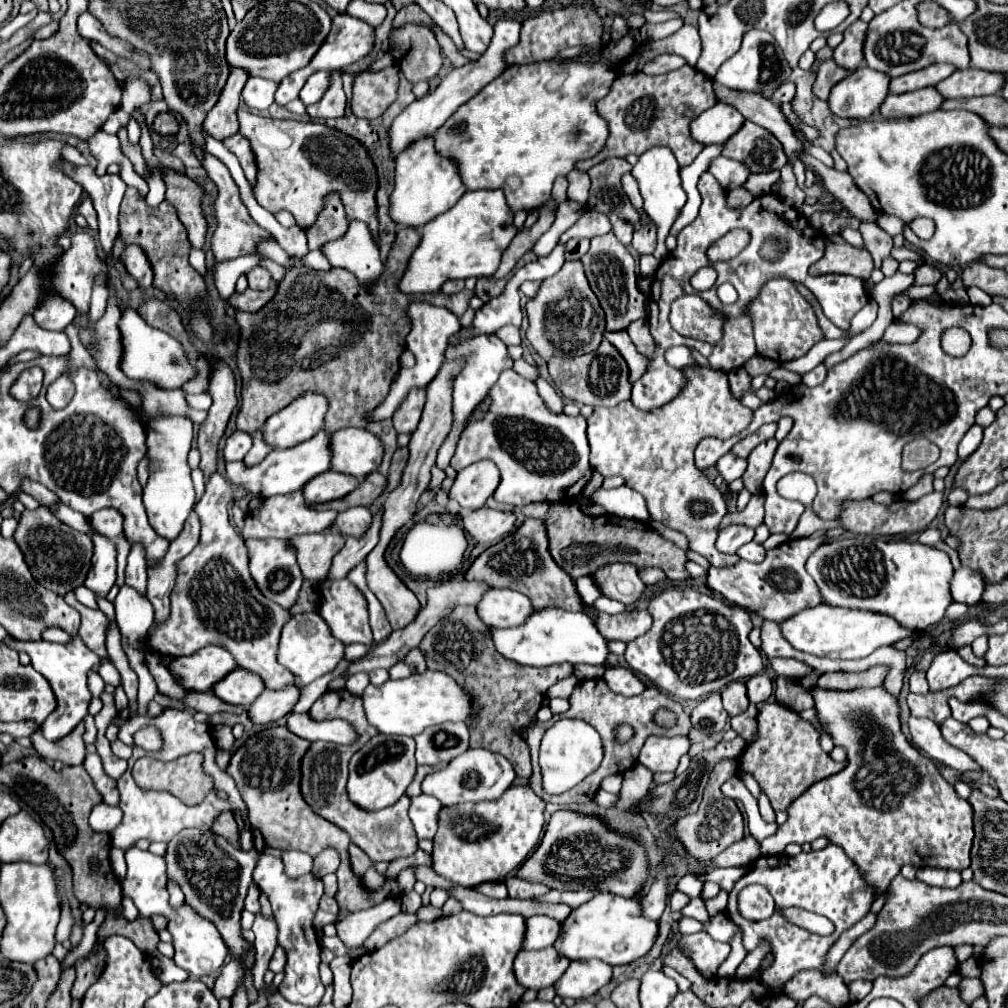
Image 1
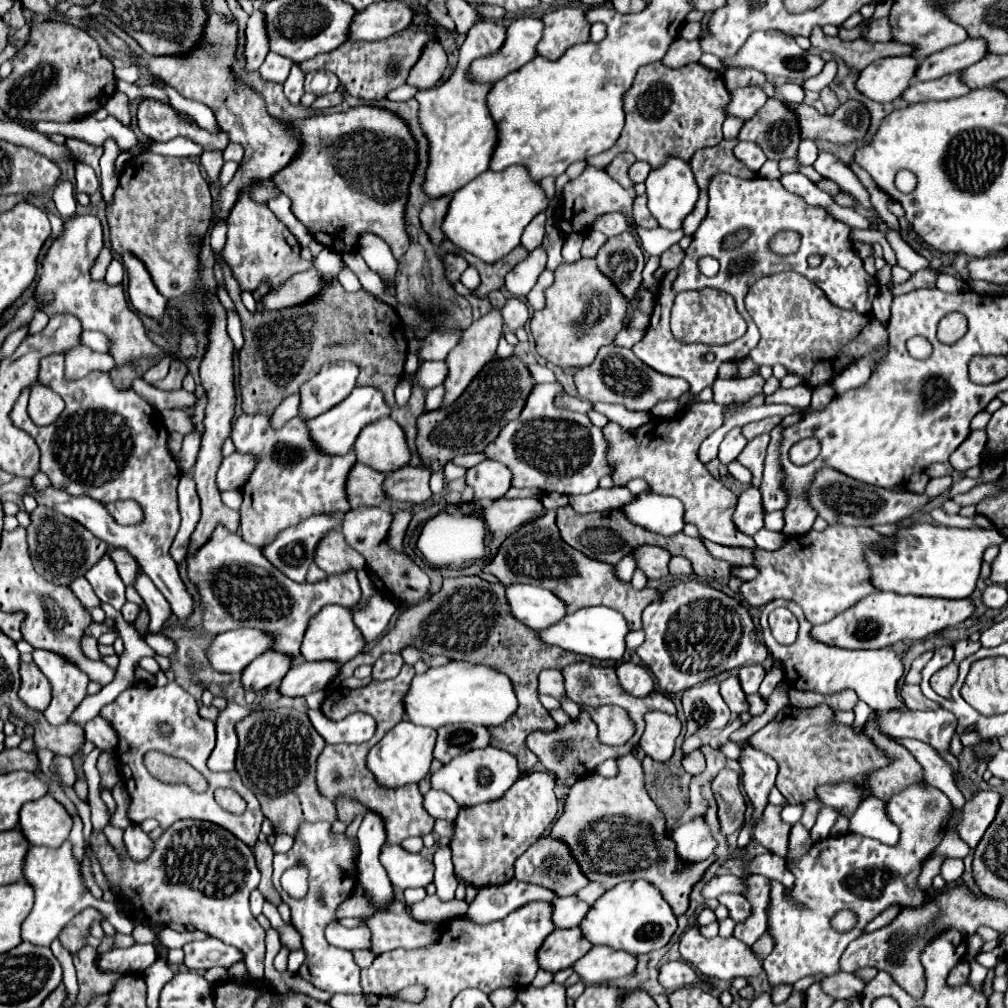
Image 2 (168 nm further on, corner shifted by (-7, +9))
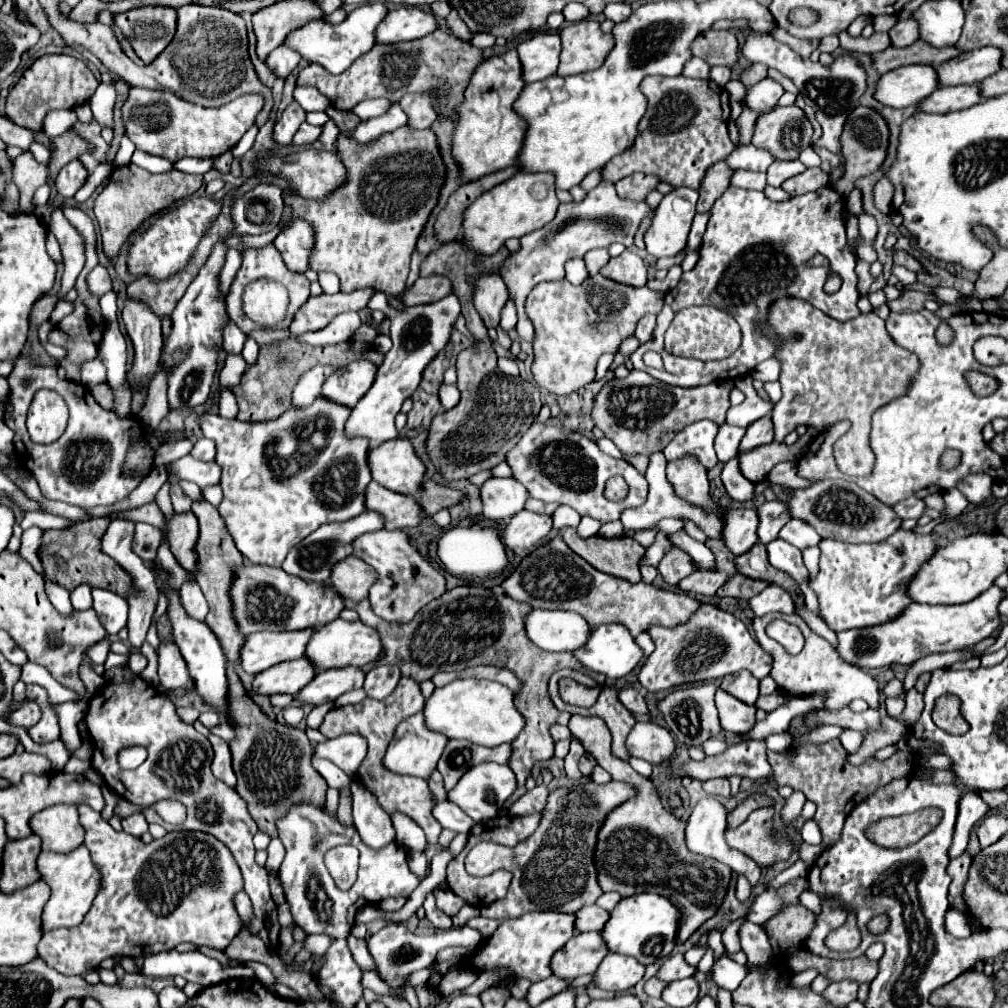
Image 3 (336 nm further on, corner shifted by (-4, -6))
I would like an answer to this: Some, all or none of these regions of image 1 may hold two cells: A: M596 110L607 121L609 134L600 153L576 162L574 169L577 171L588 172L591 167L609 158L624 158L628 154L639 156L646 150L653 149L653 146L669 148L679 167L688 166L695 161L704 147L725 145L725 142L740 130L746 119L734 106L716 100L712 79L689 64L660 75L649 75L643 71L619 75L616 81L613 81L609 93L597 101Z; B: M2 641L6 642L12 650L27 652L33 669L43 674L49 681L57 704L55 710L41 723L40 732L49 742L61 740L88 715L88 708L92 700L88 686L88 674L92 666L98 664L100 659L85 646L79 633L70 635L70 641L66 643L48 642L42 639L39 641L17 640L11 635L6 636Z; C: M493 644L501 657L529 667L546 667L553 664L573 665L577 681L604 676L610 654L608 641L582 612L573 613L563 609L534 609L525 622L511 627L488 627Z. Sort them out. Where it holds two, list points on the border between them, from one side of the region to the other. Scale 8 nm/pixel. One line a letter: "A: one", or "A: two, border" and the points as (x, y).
A: two, border (717, 100), (697, 115), (689, 125), (689, 134), (703, 147)
B: one
C: two, border (573, 665), (585, 663), (603, 664), (605, 666)

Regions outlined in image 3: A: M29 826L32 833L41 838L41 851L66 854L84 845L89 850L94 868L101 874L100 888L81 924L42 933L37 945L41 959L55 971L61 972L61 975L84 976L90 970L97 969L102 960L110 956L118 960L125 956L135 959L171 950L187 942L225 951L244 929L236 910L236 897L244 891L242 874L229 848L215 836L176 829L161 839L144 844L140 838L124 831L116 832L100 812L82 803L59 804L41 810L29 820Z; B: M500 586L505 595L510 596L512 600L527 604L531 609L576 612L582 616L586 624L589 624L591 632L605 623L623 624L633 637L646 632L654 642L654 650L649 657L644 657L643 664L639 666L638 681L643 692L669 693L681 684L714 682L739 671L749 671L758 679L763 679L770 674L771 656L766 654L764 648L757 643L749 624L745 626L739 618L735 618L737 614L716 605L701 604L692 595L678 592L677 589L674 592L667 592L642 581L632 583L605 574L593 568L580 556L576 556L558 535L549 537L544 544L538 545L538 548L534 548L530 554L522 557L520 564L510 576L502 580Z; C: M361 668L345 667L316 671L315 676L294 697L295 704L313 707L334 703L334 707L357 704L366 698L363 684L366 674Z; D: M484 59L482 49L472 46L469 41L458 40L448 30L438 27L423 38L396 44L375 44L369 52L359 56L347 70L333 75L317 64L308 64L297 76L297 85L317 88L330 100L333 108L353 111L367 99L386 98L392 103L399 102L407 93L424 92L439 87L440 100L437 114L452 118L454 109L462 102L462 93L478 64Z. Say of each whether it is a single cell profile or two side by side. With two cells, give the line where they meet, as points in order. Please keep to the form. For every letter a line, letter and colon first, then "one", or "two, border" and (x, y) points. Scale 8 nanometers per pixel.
A: two, border (76, 805), (78, 821), (84, 829), (83, 844)
B: two, border (701, 604), (690, 616), (680, 623), (670, 626), (651, 624), (646, 631)
C: two, border (362, 687), (345, 691), (333, 702)
D: one

